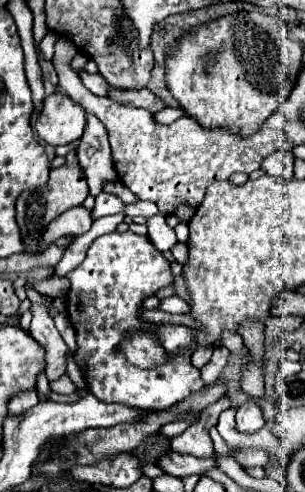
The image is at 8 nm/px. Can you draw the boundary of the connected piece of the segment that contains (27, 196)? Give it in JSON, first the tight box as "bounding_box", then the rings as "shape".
{"bounding_box":[16,151,88,255],"shape":[[[70,151],[68,157],[66,157],[66,165],[60,167],[60,169],[52,169],[50,171],[50,179],[48,179],[48,183],[44,187],[34,189],[34,191],[24,191],[18,197],[16,221],[18,221],[18,225],[22,225],[26,229],[22,233],[22,237],[26,239],[24,241],[26,253],[32,253],[32,255],[42,253],[42,235],[44,235],[46,225],[50,225],[66,209],[70,209],[74,205],[80,205],[86,199],[86,195],[88,195],[88,185],[86,185],[84,173],[82,173],[82,169],[78,165],[76,151]]]}

